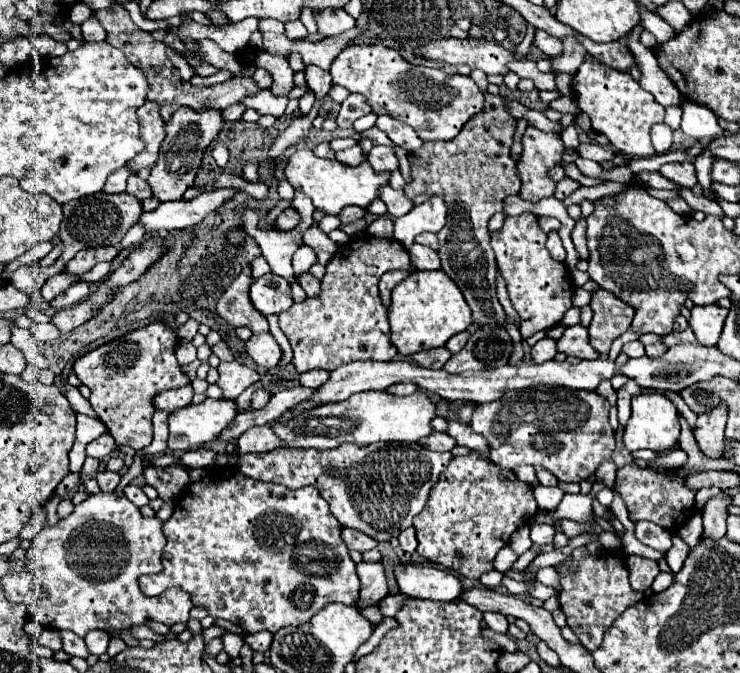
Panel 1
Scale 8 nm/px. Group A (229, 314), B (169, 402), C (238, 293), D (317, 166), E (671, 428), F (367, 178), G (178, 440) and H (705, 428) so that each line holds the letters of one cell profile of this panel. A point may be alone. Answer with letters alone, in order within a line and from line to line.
A C
B
D F
E
G
H

